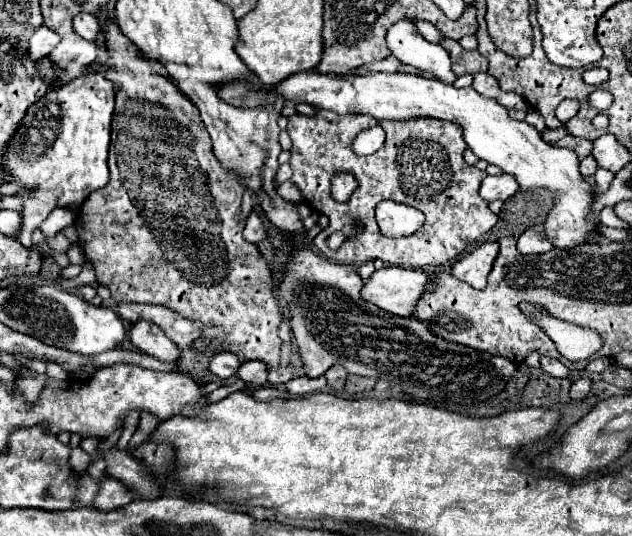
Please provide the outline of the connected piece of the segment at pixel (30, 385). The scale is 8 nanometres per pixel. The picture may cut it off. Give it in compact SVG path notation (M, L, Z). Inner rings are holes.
M39 374L39 378L21 378L17 382L17 386L25 394L25 398L29 398L29 402L35 402L37 400L43 384L45 384L45 376L43 374Z

